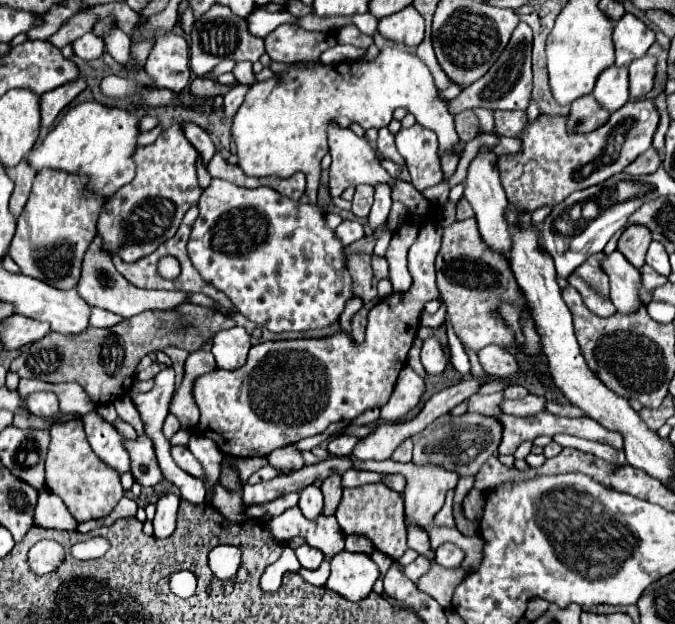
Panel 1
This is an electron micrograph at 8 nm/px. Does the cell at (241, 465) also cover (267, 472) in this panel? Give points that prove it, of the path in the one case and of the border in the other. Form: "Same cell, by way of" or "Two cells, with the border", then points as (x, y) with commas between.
Two cells, with the border (247, 483), (249, 477), (252, 474), (254, 474), (254, 472), (257, 472), (262, 466), (265, 466), (267, 463)

